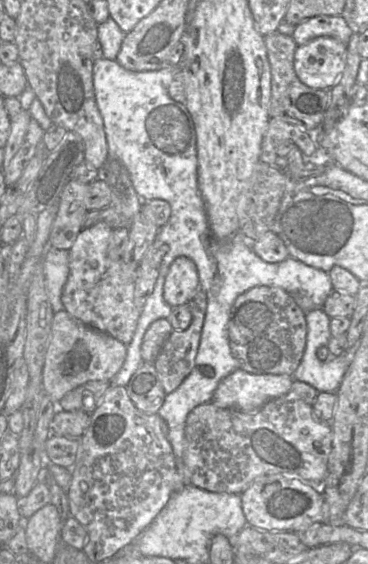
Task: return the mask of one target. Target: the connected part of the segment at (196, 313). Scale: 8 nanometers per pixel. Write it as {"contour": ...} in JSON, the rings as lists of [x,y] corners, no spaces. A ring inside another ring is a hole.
{"contour":[[[199,289],[188,301],[192,321],[186,330],[174,330],[154,360],[164,392],[176,390],[195,367],[201,332],[207,311],[207,294]]]}

